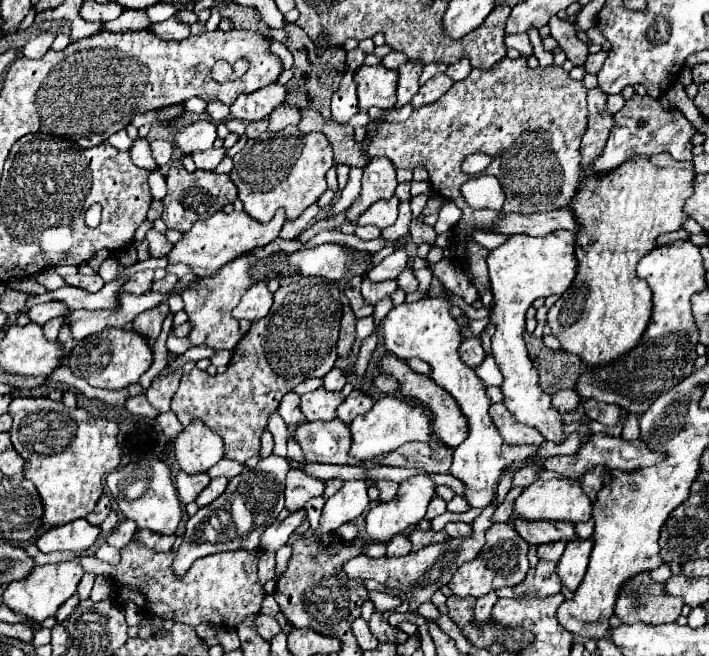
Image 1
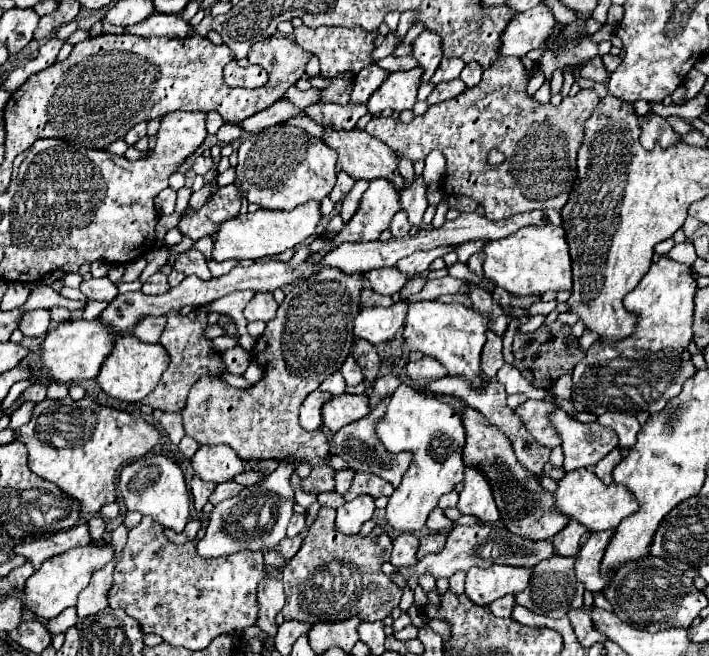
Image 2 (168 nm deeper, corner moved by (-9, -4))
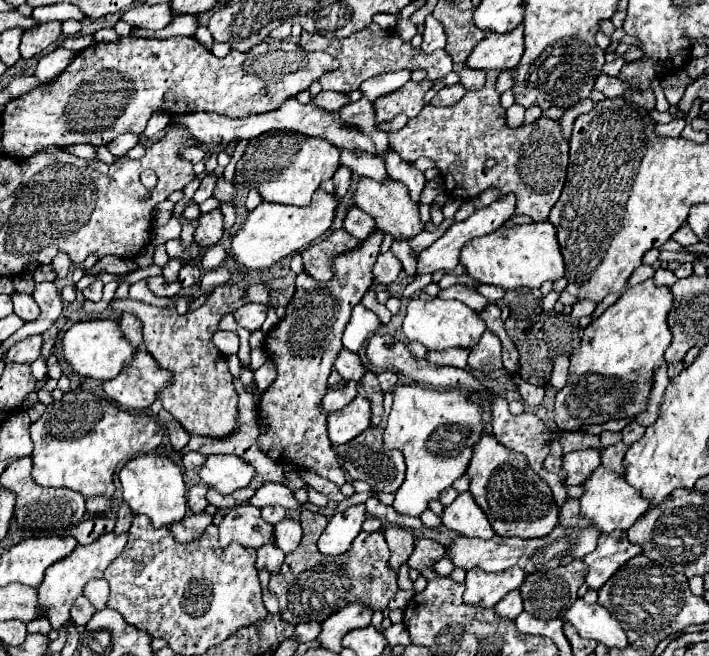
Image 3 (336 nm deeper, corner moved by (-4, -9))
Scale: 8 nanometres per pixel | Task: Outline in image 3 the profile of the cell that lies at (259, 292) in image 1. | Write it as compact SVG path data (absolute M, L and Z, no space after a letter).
M246 303L244 307L240 307L234 313L234 319L236 319L238 325L242 325L244 329L248 329L252 333L252 331L258 331L262 327L262 323L266 321L266 313L268 313L266 305L262 305L262 303Z

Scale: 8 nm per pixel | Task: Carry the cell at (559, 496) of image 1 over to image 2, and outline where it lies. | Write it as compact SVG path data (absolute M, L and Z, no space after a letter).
M581 468L581 470L573 470L567 472L565 478L561 478L557 482L557 490L555 490L555 508L581 522L583 526L587 526L591 532L599 532L599 530L615 530L619 526L619 522L623 518L627 518L629 514L633 514L637 510L637 500L633 498L633 494L629 494L629 490L625 490L623 486L605 486L591 468Z

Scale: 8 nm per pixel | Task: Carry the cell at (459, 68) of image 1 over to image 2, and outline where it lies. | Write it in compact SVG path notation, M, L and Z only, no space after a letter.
M469 62L469 64L463 68L463 72L461 72L459 78L467 84L467 88L473 88L473 86L477 86L477 84L481 82L481 74L483 74L483 70L481 70L479 62Z

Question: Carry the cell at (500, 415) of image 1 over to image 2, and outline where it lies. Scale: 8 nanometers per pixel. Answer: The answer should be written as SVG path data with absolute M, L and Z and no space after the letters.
M527 400L525 404L517 406L515 412L521 418L521 422L525 424L525 428L529 430L529 434L547 448L555 448L561 444L559 434L553 430L553 426L547 420L549 410L553 410L553 406L549 406L549 402L541 402L541 400Z

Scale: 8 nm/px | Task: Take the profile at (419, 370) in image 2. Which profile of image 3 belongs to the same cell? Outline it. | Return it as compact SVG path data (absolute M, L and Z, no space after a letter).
M456 347L456 349L446 349L446 351L428 351L426 359L430 363L436 363L436 365L452 365L452 367L464 369L468 353L470 353L468 349Z

